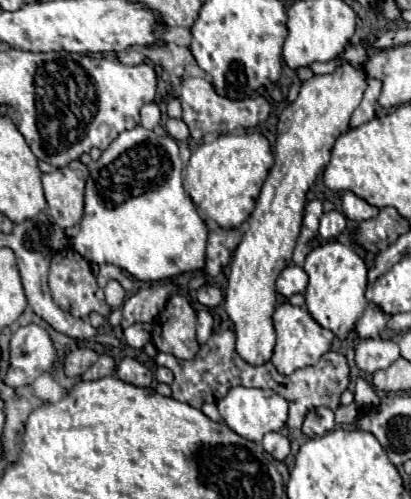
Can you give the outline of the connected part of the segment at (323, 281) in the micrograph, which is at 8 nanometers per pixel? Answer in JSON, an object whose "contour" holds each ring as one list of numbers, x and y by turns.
{"contour":[[329,241,325,245,315,247,303,265,309,275,309,285,305,289,305,305,311,317,325,329,333,331,339,341,345,341,349,333,355,329,361,311,367,305,365,289,367,289,367,263,357,255,353,247,347,247,339,241]]}

